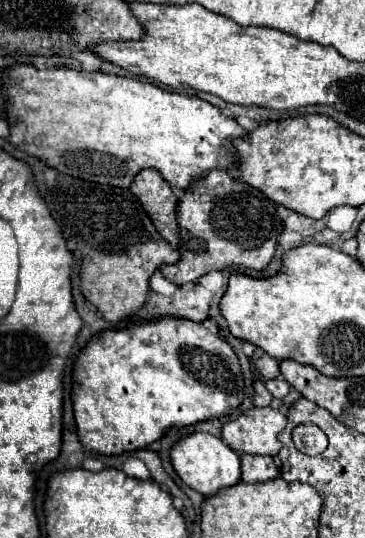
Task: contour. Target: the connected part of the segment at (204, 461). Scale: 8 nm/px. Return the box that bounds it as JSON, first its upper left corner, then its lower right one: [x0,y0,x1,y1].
[170,432,240,496]

